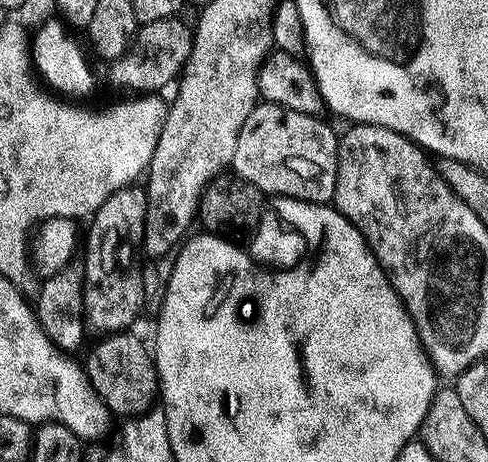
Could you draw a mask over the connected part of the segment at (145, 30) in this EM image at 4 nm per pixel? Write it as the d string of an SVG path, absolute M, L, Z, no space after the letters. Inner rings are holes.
M171 17L139 26L129 51L109 64L110 79L122 87L131 87L135 93L158 93L161 87L175 82L186 70L186 62L194 48L191 24L181 23L181 18Z

